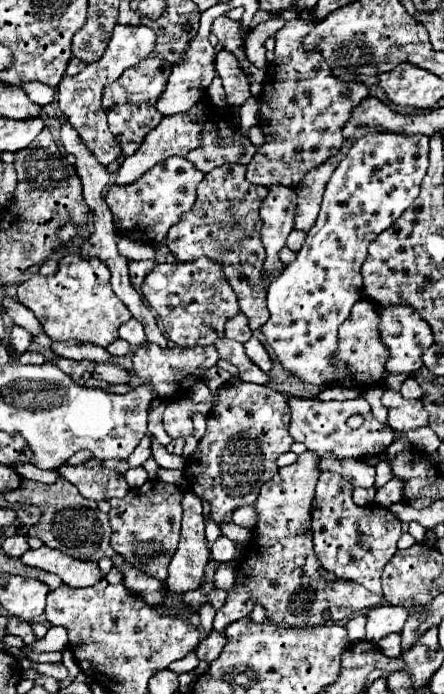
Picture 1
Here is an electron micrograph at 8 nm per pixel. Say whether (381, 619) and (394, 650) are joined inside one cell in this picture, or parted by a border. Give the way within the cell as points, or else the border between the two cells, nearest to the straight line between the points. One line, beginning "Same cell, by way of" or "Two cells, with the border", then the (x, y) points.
Two cells, with the border (376, 645), (384, 637), (387, 637), (391, 634), (400, 633)

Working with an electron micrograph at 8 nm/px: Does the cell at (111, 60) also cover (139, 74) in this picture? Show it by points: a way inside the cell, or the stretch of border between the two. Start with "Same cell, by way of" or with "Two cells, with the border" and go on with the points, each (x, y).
Two cells, with the border (107, 119), (101, 102), (104, 87), (117, 81), (126, 69), (134, 67), (140, 61), (145, 61), (154, 55)

